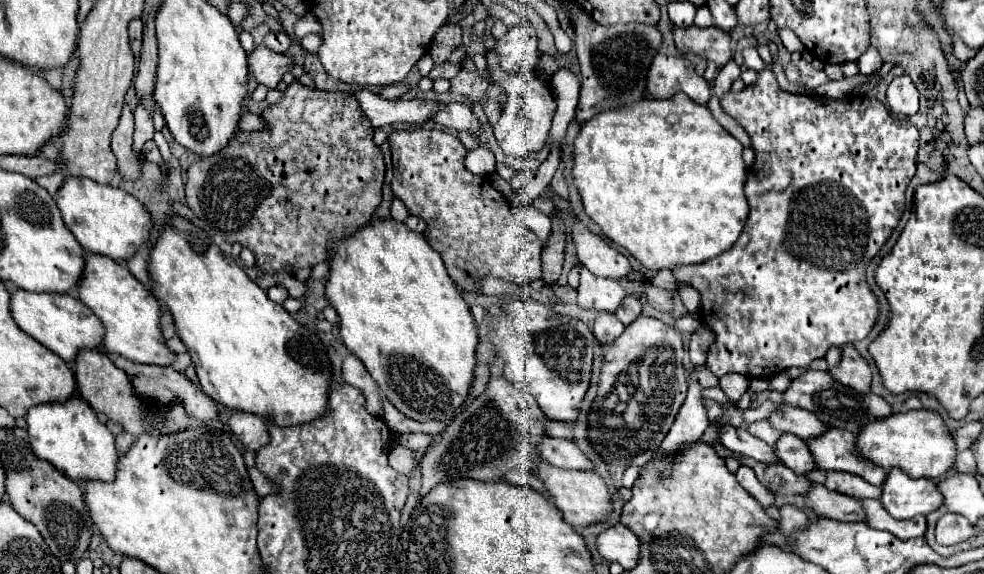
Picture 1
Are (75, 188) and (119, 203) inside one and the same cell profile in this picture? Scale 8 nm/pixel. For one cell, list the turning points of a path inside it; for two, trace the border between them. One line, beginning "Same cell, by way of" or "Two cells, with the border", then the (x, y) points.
Same cell, by way of (87, 201), (116, 206)

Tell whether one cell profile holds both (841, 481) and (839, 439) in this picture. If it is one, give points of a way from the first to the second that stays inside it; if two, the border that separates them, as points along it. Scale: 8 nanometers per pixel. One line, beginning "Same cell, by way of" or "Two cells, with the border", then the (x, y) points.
Two cells, with the border (827, 472), (850, 472), (851, 474), (861, 476), (861, 478), (864, 478), (867, 482), (870, 482), (875, 486), (882, 487)

